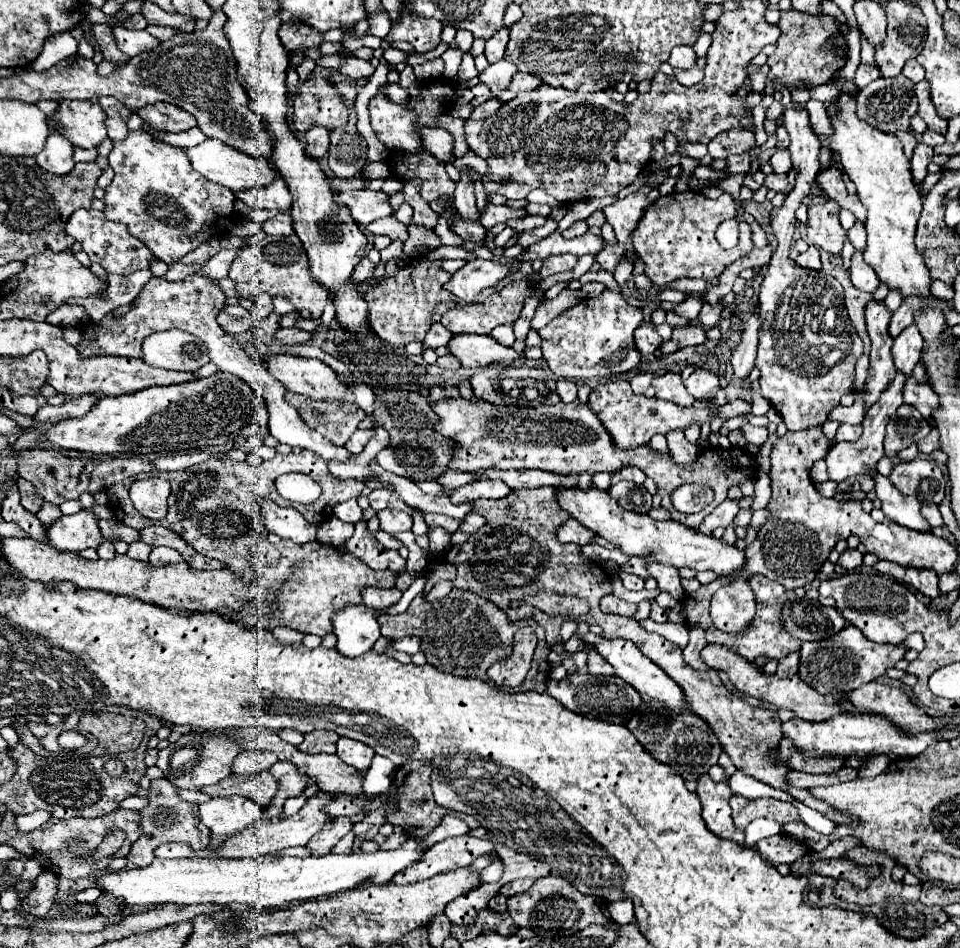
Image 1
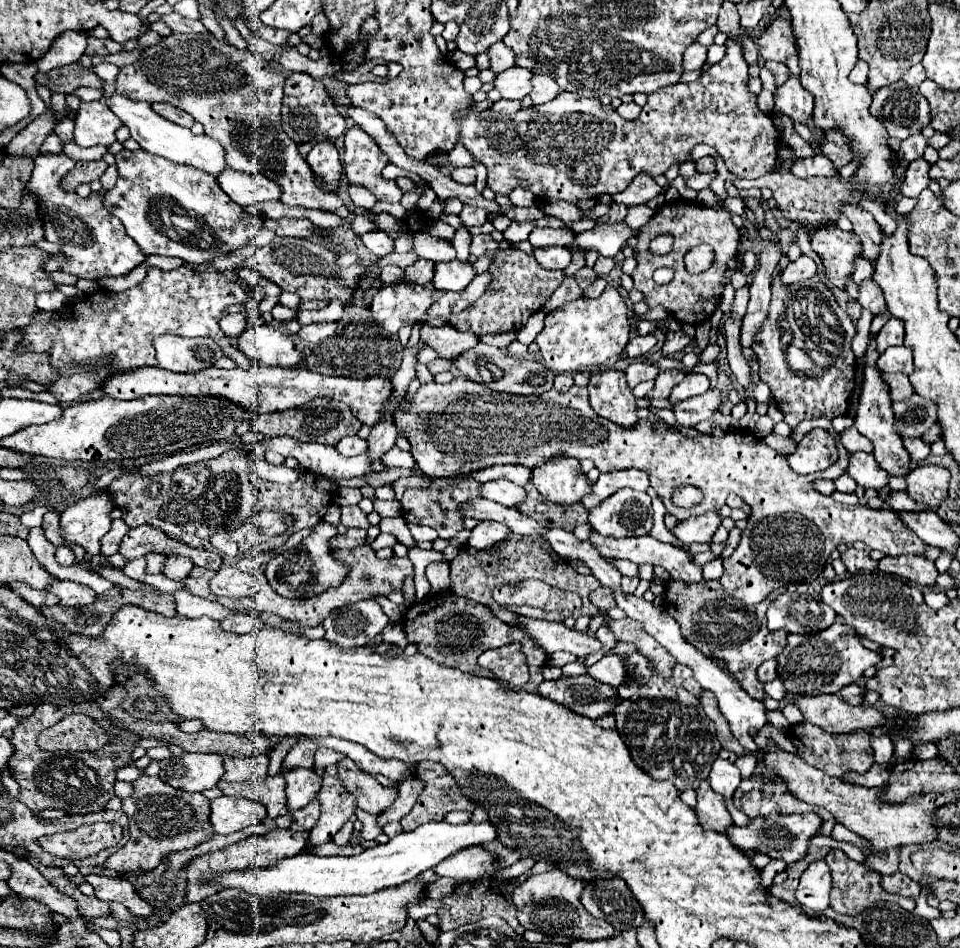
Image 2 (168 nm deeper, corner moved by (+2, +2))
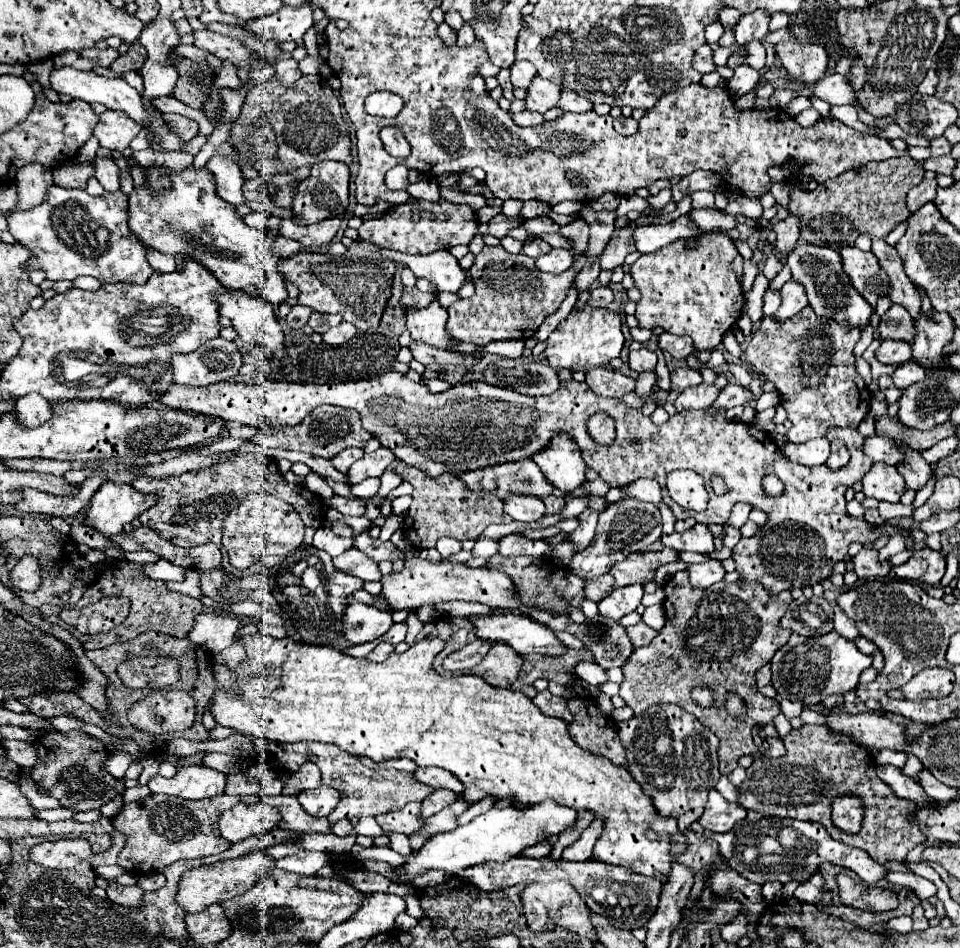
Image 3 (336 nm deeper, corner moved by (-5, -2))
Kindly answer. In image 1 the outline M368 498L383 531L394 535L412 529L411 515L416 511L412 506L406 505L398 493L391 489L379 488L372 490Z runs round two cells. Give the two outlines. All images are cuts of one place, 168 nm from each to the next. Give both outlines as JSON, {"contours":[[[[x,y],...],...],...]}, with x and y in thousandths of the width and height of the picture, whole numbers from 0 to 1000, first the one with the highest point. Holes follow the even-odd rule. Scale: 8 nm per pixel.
{"contours":[[[[395,515],[386,518],[383,522],[384,531],[391,540],[395,540],[401,537],[410,537],[430,543],[433,541],[432,537],[423,533],[422,528],[416,525],[416,521],[407,516]]],[[[401,537],[392,540],[396,557],[406,564],[429,558],[430,546],[425,541],[410,537]]]]}

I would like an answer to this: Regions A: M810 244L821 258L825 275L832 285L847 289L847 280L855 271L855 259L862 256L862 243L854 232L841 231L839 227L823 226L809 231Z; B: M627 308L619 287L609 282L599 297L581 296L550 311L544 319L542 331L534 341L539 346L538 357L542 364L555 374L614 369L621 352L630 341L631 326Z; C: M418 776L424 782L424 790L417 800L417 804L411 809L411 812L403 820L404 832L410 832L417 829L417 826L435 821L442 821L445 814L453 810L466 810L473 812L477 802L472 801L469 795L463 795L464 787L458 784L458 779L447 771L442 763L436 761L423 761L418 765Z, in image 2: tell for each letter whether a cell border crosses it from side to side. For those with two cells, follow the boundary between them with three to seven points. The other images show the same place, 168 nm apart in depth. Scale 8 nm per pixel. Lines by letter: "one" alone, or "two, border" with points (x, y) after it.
A: one
B: one
C: one

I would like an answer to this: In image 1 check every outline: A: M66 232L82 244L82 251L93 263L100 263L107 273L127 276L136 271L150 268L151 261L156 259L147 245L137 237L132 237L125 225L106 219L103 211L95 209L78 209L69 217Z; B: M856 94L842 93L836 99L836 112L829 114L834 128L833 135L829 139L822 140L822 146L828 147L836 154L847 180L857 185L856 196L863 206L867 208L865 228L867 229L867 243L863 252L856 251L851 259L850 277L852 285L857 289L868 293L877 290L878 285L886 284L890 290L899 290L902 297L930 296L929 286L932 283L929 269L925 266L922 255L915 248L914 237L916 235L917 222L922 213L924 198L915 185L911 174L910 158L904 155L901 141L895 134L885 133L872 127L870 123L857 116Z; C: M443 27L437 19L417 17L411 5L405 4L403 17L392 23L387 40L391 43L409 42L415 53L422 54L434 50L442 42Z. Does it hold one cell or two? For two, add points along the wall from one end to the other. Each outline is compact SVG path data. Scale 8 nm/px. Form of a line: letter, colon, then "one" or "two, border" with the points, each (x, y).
A: one
B: two, border (862, 252), (862, 258), (881, 282)
C: one

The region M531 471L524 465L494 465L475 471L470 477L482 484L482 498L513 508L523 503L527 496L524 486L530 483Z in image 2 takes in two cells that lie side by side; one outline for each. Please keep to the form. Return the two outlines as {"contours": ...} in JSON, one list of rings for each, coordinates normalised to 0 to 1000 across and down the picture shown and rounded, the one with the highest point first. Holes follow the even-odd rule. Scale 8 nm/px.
{"contours":[[[[515,491],[515,493],[495,497],[495,499],[490,500],[490,503],[499,507],[501,511],[523,504],[536,509],[536,512],[546,514],[549,509],[552,509],[553,497],[554,495],[551,495],[551,493],[547,493],[546,491]]],[[[523,504],[502,511],[500,517],[502,525],[525,533],[525,535],[538,535],[545,531],[549,523],[546,514]]]]}

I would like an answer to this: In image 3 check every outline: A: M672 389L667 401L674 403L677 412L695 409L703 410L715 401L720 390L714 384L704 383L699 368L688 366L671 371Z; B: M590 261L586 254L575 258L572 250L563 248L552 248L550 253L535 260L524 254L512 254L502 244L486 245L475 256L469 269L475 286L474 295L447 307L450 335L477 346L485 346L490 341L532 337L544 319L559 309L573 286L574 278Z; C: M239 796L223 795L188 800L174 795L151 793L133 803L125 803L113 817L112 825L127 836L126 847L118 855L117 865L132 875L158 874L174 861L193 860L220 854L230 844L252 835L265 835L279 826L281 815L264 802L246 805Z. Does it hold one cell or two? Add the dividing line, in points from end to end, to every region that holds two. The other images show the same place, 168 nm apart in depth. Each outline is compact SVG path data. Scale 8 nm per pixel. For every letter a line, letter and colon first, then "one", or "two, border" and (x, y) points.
A: two, border (703, 382), (688, 386), (673, 402)
B: two, border (575, 258), (567, 269), (556, 273), (540, 270), (535, 265), (535, 260)
C: two, border (239, 802), (228, 808), (217, 820), (219, 833), (231, 843)

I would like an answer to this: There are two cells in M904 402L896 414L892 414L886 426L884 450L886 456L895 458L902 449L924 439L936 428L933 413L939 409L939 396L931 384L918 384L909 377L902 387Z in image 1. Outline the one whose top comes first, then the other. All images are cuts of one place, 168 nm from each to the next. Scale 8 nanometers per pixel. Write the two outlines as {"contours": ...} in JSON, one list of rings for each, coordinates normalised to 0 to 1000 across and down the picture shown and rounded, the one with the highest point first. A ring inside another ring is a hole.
{"contours":[[[[947,398],[943,408],[940,408],[940,419],[943,426],[950,427],[955,431],[963,442],[968,445],[970,451],[975,451],[972,436],[978,431],[978,418],[970,409],[970,405],[956,405],[954,401]]],[[[943,426],[936,429],[933,437],[929,437],[923,449],[921,475],[923,481],[932,483],[940,474],[963,463],[971,454],[963,439],[950,427]]]]}

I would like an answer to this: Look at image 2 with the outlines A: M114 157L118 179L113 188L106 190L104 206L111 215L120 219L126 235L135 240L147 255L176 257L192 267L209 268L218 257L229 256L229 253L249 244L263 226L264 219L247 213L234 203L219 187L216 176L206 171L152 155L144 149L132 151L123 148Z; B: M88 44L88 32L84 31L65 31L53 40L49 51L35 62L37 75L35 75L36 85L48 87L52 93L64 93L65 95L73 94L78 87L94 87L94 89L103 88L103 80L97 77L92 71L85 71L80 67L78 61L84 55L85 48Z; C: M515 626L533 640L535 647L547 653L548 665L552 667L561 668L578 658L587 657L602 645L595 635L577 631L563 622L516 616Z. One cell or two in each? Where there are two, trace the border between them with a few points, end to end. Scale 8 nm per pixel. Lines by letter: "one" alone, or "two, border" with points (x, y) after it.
A: one
B: two, border (77, 62), (51, 68), (46, 72), (38, 72)
C: two, border (548, 656), (556, 650), (562, 650), (571, 652), (577, 658)

